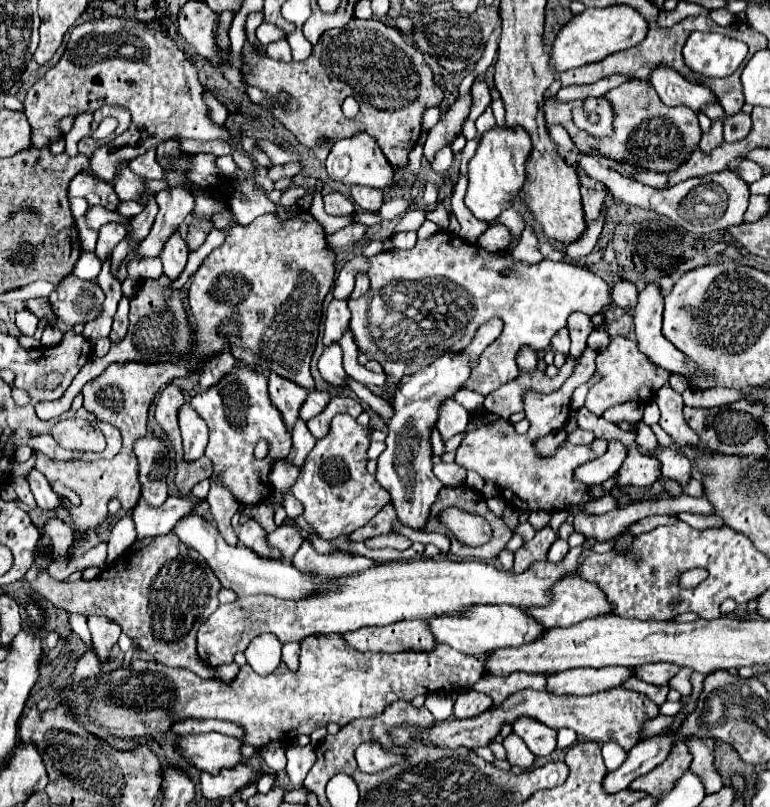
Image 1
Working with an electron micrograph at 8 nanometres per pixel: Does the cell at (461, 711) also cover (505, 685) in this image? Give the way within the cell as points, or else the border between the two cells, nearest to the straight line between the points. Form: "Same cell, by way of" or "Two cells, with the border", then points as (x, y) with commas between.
Two cells, with the border (470, 689), (488, 695), (492, 699), (494, 706)

